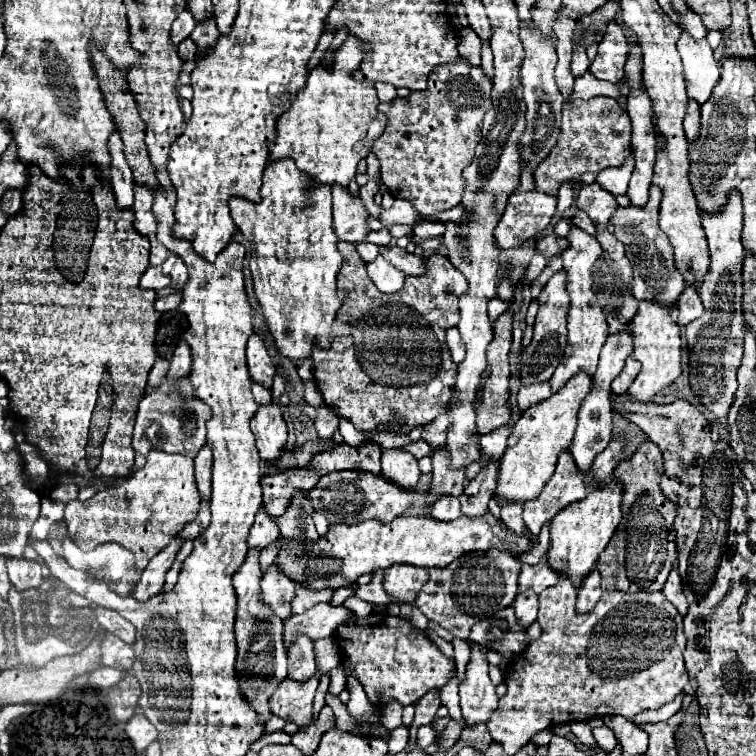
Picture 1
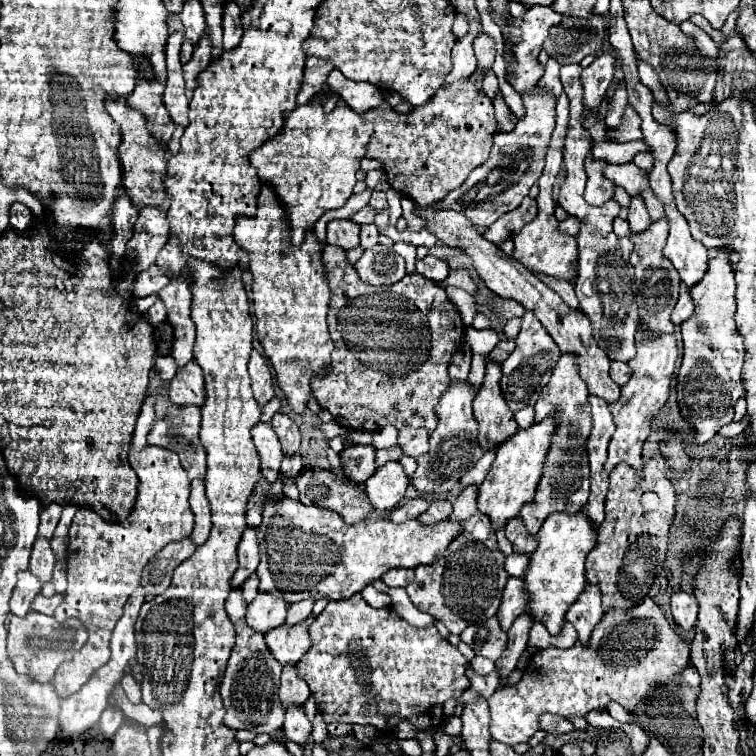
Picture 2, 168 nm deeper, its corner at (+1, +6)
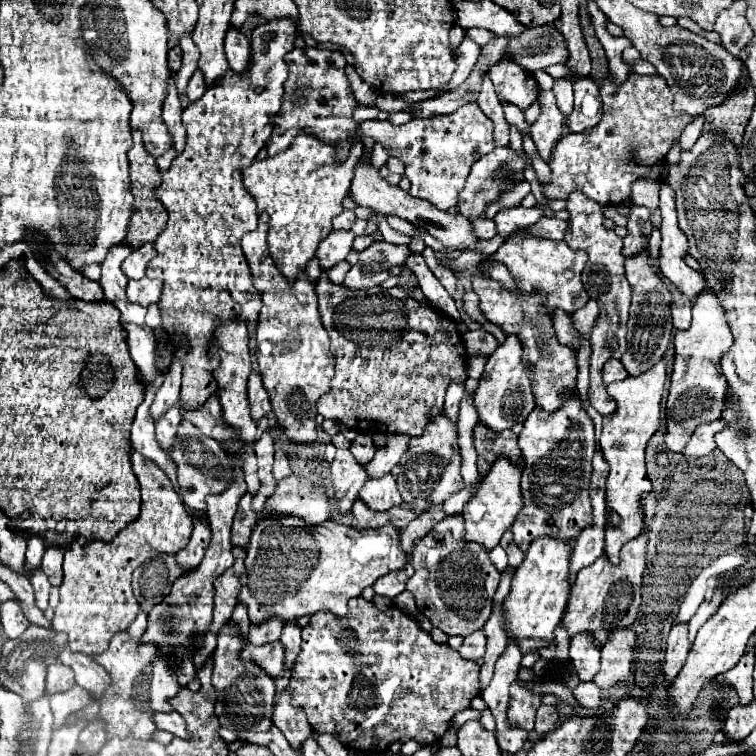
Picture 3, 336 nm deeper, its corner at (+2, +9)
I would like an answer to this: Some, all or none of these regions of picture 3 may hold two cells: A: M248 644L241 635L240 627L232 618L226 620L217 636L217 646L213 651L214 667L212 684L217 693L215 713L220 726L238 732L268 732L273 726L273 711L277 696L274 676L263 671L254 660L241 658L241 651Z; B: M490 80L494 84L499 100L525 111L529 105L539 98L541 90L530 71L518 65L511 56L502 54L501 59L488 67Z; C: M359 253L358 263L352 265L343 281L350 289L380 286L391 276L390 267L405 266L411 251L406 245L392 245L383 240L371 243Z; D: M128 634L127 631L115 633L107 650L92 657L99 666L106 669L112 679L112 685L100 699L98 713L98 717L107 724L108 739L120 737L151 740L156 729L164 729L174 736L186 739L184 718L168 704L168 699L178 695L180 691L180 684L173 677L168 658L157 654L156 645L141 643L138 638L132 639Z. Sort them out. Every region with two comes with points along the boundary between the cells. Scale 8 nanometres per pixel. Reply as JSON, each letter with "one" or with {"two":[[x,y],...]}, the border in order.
{"A":"one","B":"one","C":"one","D":{"two":[[172,711],[156,711],[152,715],[153,723],[157,728]]}}

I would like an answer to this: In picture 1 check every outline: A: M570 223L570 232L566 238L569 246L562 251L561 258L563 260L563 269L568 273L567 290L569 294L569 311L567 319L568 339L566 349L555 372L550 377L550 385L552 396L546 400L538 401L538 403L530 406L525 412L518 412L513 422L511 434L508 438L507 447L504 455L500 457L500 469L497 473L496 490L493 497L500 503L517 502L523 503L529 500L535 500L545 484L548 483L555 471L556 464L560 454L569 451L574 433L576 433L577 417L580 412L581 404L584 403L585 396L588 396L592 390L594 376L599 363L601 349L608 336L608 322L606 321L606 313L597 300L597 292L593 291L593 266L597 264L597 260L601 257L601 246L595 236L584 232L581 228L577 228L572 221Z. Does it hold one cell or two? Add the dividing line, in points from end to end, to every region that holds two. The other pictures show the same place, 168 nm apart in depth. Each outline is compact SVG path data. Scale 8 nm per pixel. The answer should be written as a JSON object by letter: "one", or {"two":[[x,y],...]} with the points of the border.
{"A":{"two":[[592,375],[585,371],[578,371],[553,393]]}}

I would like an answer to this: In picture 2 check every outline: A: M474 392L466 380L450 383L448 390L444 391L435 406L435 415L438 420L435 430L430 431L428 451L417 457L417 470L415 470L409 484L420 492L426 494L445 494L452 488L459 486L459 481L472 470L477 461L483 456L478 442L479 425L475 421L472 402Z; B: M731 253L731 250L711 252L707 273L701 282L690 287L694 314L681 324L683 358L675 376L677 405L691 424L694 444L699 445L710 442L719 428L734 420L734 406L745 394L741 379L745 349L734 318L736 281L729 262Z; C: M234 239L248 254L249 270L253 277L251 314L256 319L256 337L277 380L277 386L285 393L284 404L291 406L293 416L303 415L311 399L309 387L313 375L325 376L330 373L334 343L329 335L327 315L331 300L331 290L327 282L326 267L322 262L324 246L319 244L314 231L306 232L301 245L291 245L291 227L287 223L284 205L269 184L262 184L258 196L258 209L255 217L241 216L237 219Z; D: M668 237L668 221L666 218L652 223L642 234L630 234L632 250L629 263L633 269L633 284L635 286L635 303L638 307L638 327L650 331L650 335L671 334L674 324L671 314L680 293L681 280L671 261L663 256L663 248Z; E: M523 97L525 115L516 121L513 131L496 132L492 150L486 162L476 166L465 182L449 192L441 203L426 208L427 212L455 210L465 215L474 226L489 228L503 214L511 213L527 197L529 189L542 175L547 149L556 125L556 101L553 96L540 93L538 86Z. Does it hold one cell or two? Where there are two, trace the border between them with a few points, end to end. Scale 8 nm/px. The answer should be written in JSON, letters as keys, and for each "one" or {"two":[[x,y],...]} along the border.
{"A":"one","B":"one","C":"one","D":"one","E":"one"}

